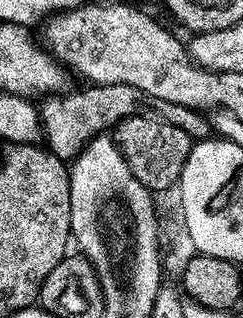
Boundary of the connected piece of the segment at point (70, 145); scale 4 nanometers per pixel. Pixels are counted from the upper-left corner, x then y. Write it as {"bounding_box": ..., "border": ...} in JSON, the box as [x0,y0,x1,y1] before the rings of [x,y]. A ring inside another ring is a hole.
{"bounding_box":[39,84,211,161],"border":[[[93,84],[80,91],[70,91],[47,96],[39,106],[41,130],[51,154],[59,159],[71,161],[79,155],[81,149],[89,140],[115,128],[127,116],[154,114],[157,118],[166,120],[168,124],[176,125],[194,141],[207,139],[211,136],[209,120],[197,108],[175,105],[172,101],[150,97],[132,85],[100,85]]]}

